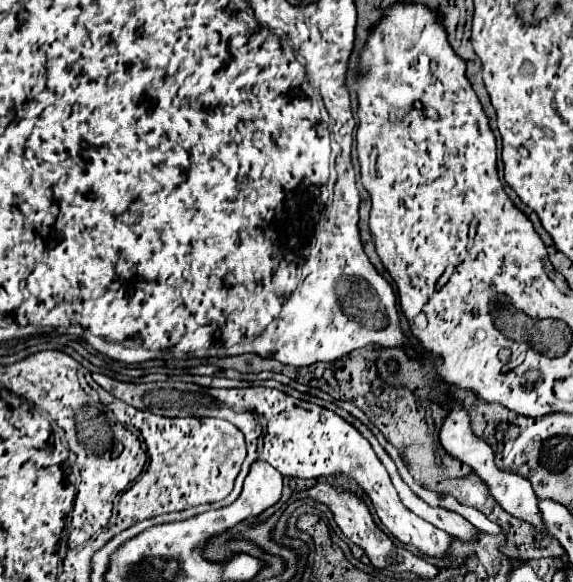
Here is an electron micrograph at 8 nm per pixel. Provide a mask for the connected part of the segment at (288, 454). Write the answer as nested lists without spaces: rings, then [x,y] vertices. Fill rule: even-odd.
[[[93,373],[93,379],[103,389],[107,389],[113,397],[125,401],[127,405],[141,409],[141,411],[151,411],[155,415],[165,415],[165,417],[219,417],[235,427],[263,427],[265,435],[259,437],[247,437],[247,459],[241,467],[239,477],[235,479],[235,491],[229,493],[227,499],[217,501],[217,503],[207,503],[207,505],[197,505],[193,509],[177,511],[177,513],[165,513],[157,515],[159,523],[171,523],[171,521],[181,521],[189,519],[193,515],[225,507],[233,503],[243,487],[243,479],[247,477],[247,471],[255,459],[265,459],[269,461],[281,475],[289,477],[333,477],[335,473],[349,475],[355,479],[365,495],[371,499],[375,513],[379,515],[381,523],[391,531],[393,537],[397,537],[405,545],[417,547],[423,555],[427,557],[443,557],[449,549],[451,537],[421,519],[419,515],[411,513],[401,501],[399,495],[391,483],[391,477],[385,469],[385,465],[377,459],[371,443],[345,419],[341,419],[337,413],[323,409],[315,403],[299,401],[293,399],[277,389],[269,387],[247,387],[247,389],[207,389],[195,383],[179,383],[179,381],[165,381],[165,383],[147,383],[147,385],[135,385],[135,383],[123,383],[115,381],[102,373]]]

